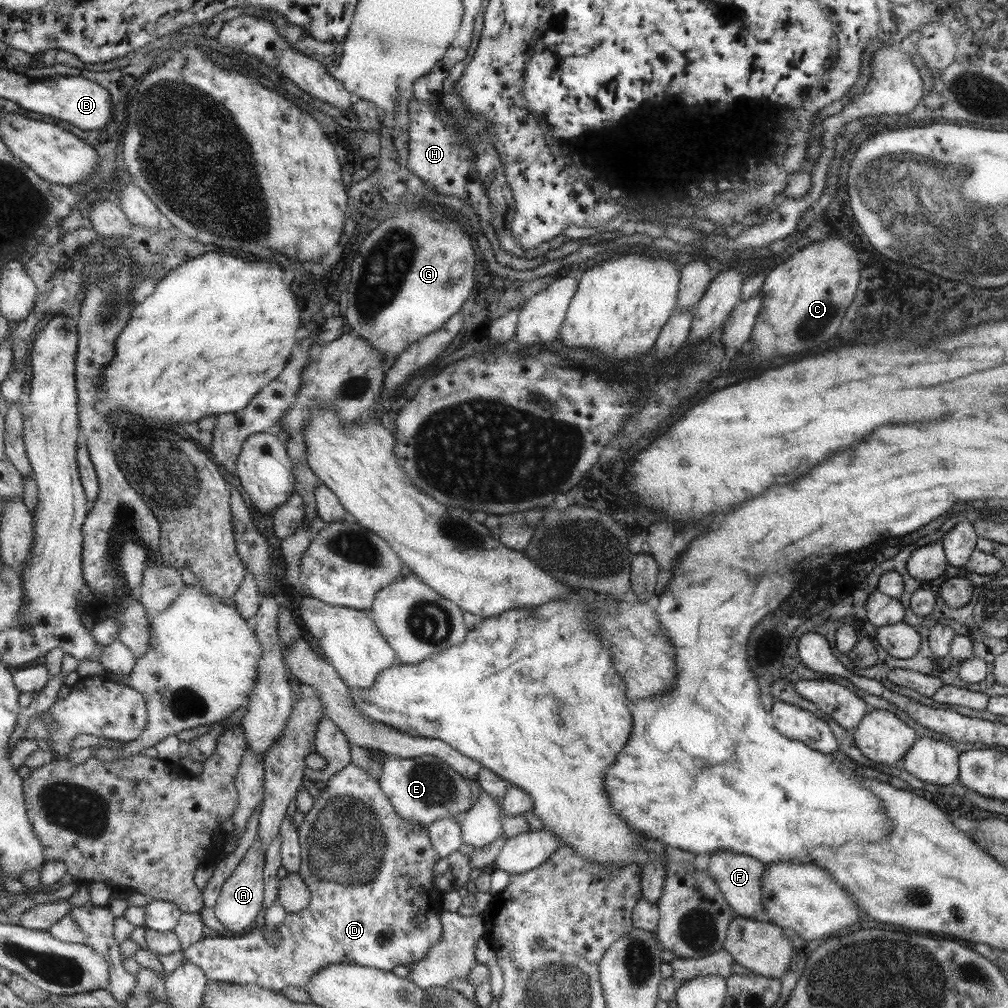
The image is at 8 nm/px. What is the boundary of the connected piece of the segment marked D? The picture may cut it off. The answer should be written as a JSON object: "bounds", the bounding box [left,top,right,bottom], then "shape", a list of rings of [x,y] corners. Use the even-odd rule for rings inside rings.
{"bounds":[182,763,442,992],"shape":[[[349,763],[347,768],[343,768],[343,771],[339,770],[330,781],[326,782],[326,787],[321,791],[320,796],[316,795],[313,808],[306,812],[305,820],[297,826],[302,847],[302,866],[298,873],[310,888],[310,903],[301,912],[288,914],[285,922],[275,928],[269,929],[264,926],[262,929],[254,929],[240,937],[217,937],[209,933],[200,943],[182,950],[186,963],[198,964],[206,972],[209,982],[258,984],[261,988],[275,990],[275,992],[281,992],[287,986],[289,988],[305,988],[310,978],[321,968],[329,966],[330,963],[356,964],[389,972],[393,966],[399,966],[399,964],[407,966],[409,962],[417,962],[422,959],[434,942],[441,939],[442,926],[439,926],[441,892],[435,886],[432,875],[433,866],[438,862],[439,856],[434,852],[428,831],[422,824],[399,816],[389,798],[378,786],[378,782],[373,780],[365,770],[355,765],[355,763]],[[270,930],[276,930],[280,934],[277,946],[271,946],[267,940]]]}

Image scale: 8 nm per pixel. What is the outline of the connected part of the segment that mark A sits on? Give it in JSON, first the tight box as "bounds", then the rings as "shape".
{"bounds":[214,834,266,932],"shape":[[[259,834],[249,848],[247,856],[243,858],[241,865],[234,870],[234,873],[220,890],[220,897],[214,906],[216,918],[223,924],[225,929],[232,932],[241,932],[255,924],[259,912],[264,908],[264,892],[266,882],[264,877],[266,866],[266,854],[263,850],[263,842],[259,840]]]}

